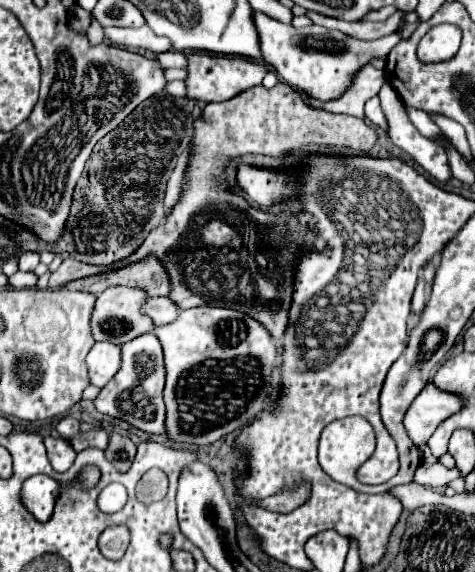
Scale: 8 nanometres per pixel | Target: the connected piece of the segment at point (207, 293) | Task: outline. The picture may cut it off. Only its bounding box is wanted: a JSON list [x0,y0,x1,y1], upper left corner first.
[126,83,378,347]

